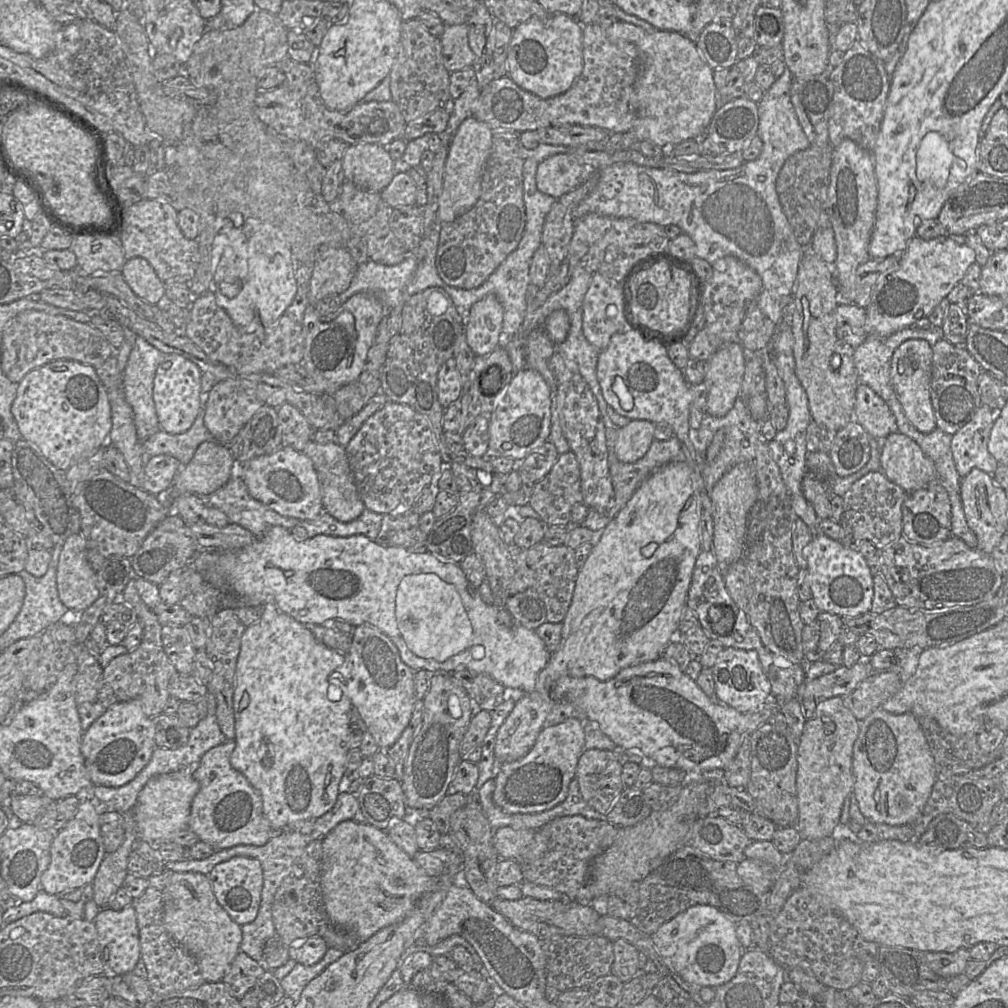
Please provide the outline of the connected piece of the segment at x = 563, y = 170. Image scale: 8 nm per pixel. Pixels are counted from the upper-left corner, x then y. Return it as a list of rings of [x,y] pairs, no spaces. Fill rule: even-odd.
[[[560,153],[543,160],[537,168],[536,184],[543,194],[559,199],[584,181],[585,166],[571,153]]]

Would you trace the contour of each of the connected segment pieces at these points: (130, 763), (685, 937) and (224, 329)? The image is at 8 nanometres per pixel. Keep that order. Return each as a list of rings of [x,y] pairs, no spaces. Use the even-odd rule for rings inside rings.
[[[139,700],[115,703],[84,732],[81,752],[90,779],[95,785],[120,787],[131,780],[148,764],[155,750],[156,725],[147,716]]]
[[[696,905],[662,924],[651,935],[659,953],[671,961],[675,971],[690,985],[719,987],[736,974],[744,949],[736,936],[736,925],[713,906]]]
[[[211,289],[193,298],[183,335],[201,349],[212,362],[224,365],[240,375],[273,374],[287,364],[301,363],[304,356],[305,338],[301,323],[292,320],[284,312],[269,327],[265,328],[261,323],[256,323],[254,332],[246,332],[238,328],[226,311],[217,305]]]

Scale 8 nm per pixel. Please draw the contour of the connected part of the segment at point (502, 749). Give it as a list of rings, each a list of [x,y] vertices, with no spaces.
[[[680,452],[676,458],[666,465],[658,468],[649,477],[647,477],[636,489],[631,499],[602,530],[596,533],[596,541],[592,552],[588,556],[585,564],[580,568],[576,580],[572,602],[564,619],[562,628],[562,638],[555,653],[540,673],[537,680],[537,691],[532,693],[523,693],[518,700],[507,719],[501,725],[496,736],[494,754],[496,762],[499,765],[507,762],[516,761],[524,757],[534,746],[539,733],[546,725],[546,719],[552,710],[555,701],[547,694],[547,690],[553,685],[553,682],[561,676],[586,677],[592,676],[600,681],[607,681],[615,677],[622,669],[635,666],[644,662],[656,661],[660,659],[667,648],[670,636],[678,629],[683,609],[686,606],[686,598],[692,580],[692,574],[696,559],[700,550],[700,512],[701,512],[701,492],[704,489],[704,478],[700,471],[693,471],[686,463],[685,456]]]

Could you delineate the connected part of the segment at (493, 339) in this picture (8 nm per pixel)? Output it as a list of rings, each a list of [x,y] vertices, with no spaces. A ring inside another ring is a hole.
[[[494,294],[476,302],[467,314],[465,336],[476,356],[490,354],[499,346],[504,311]]]

